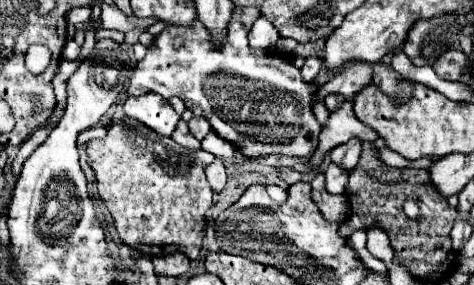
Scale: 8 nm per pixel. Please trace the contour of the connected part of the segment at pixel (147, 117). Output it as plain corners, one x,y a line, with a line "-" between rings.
153,93
141,97
129,97
123,103
123,113
125,117
137,119
139,123
147,125
159,135
171,135
179,121
179,115
173,111
167,99

